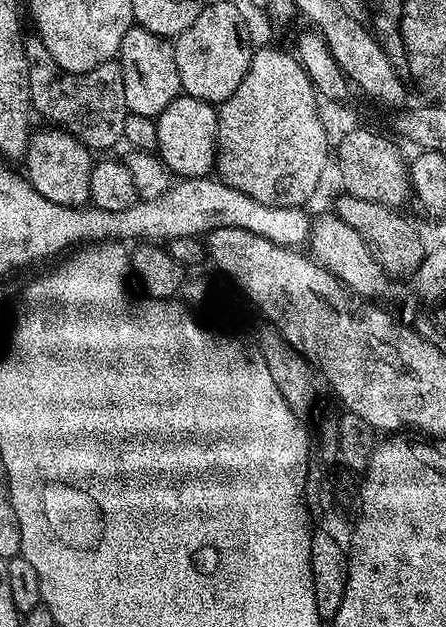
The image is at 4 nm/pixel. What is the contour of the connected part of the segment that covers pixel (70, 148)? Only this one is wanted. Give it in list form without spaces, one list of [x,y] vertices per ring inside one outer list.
[[[60,130],[34,131],[29,138],[29,149],[23,161],[30,186],[47,202],[55,202],[68,208],[83,208],[90,203],[89,175],[95,163],[95,156],[80,140],[69,132]]]

